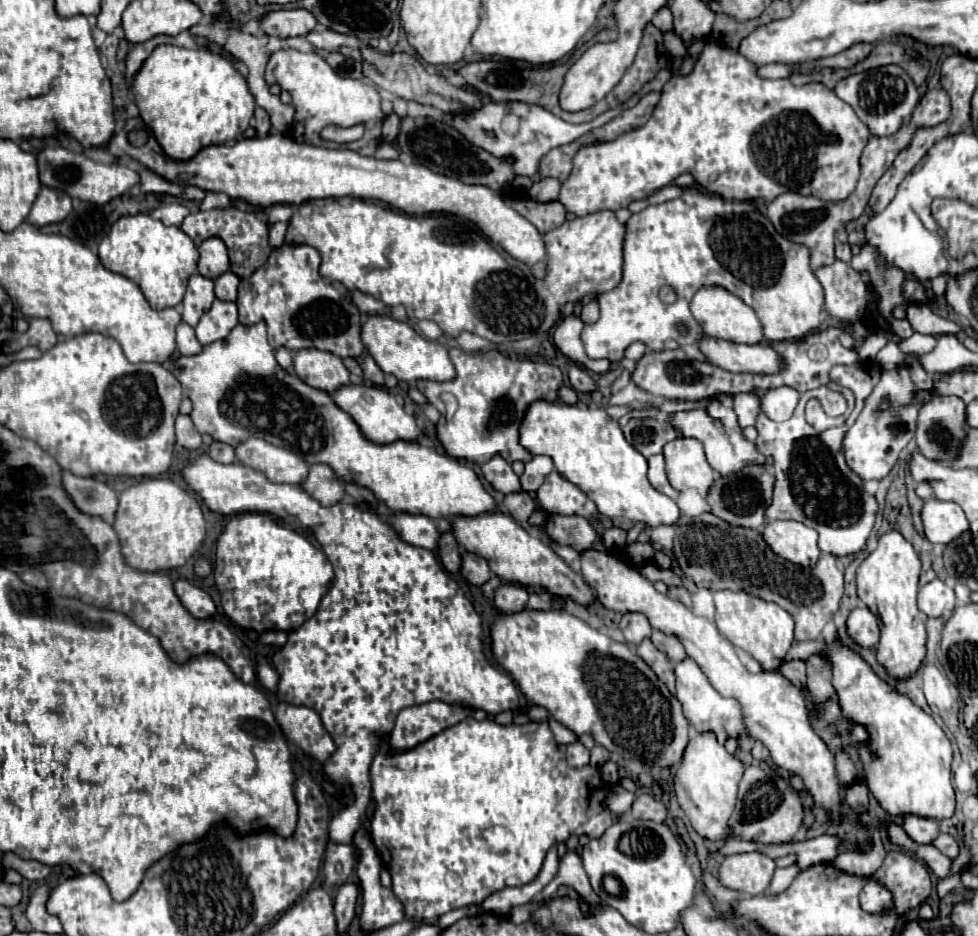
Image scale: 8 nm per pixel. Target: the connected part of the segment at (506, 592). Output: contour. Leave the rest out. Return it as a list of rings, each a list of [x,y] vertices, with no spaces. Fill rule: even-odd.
[[[501,584],[495,592],[495,606],[499,608],[501,614],[515,614],[521,612],[527,604],[529,592],[525,586],[519,584]]]

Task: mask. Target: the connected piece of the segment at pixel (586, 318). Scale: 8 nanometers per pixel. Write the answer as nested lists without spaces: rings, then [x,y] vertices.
[[[593,298],[587,306],[583,306],[581,320],[583,320],[585,324],[591,324],[591,322],[597,322],[597,320],[599,320],[599,304],[597,304],[595,298]]]

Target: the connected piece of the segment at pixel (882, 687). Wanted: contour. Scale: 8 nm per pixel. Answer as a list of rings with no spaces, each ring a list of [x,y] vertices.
[[[831,642],[825,656],[833,664],[833,686],[843,714],[871,732],[871,750],[877,754],[877,760],[869,760],[869,748],[861,748],[859,756],[867,786],[881,808],[891,816],[951,818],[955,814],[955,790],[951,784],[953,748],[945,732],[907,696],[887,686],[857,652]]]

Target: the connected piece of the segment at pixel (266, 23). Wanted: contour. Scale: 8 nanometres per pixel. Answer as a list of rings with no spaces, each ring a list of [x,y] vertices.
[[[303,8],[273,10],[273,12],[265,12],[263,18],[259,18],[259,28],[267,36],[277,36],[277,38],[305,36],[315,26],[317,26],[315,16]]]

